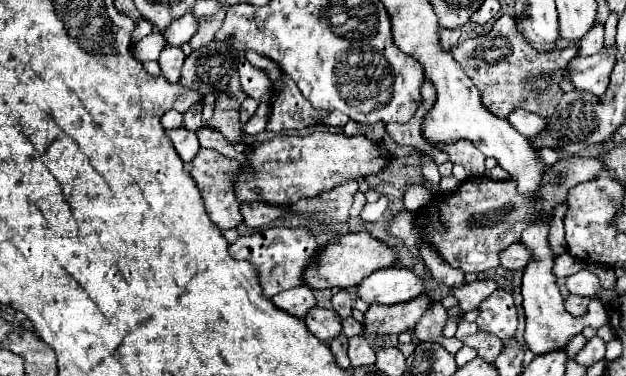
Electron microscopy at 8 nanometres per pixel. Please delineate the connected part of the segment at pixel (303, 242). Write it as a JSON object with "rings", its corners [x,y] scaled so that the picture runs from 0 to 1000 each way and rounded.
{"rings":[[[430,606],[420,612],[420,628],[382,628],[369,654],[366,676],[375,691],[398,691],[407,702],[417,734],[417,766],[427,793],[465,771],[484,755],[487,713],[503,691],[510,649],[490,606]]]}

